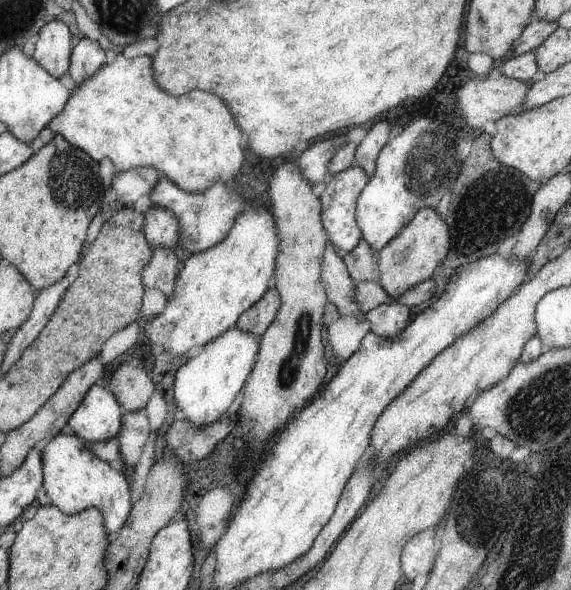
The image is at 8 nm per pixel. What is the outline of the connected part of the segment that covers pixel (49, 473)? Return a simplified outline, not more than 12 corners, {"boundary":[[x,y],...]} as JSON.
{"boundary":[[64,430],[41,445],[43,486],[64,514],[128,520],[124,474]]}

